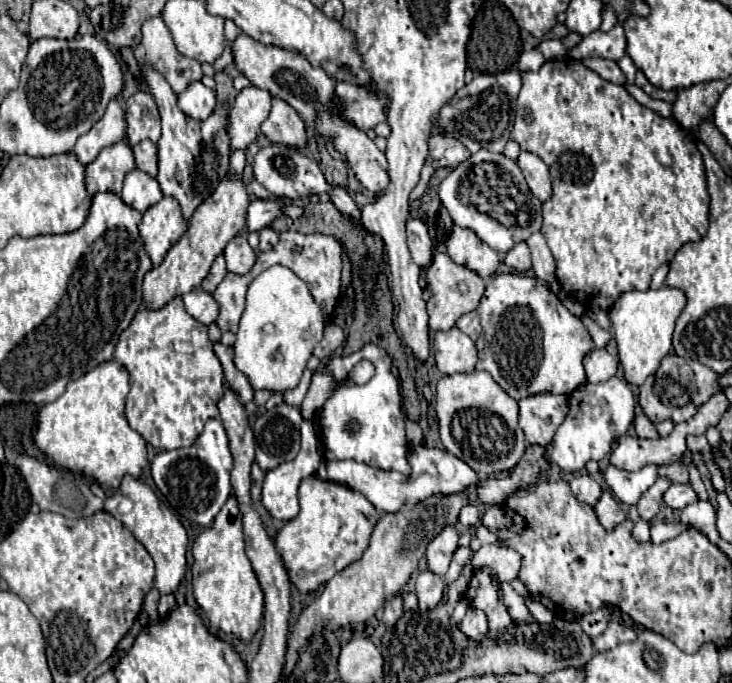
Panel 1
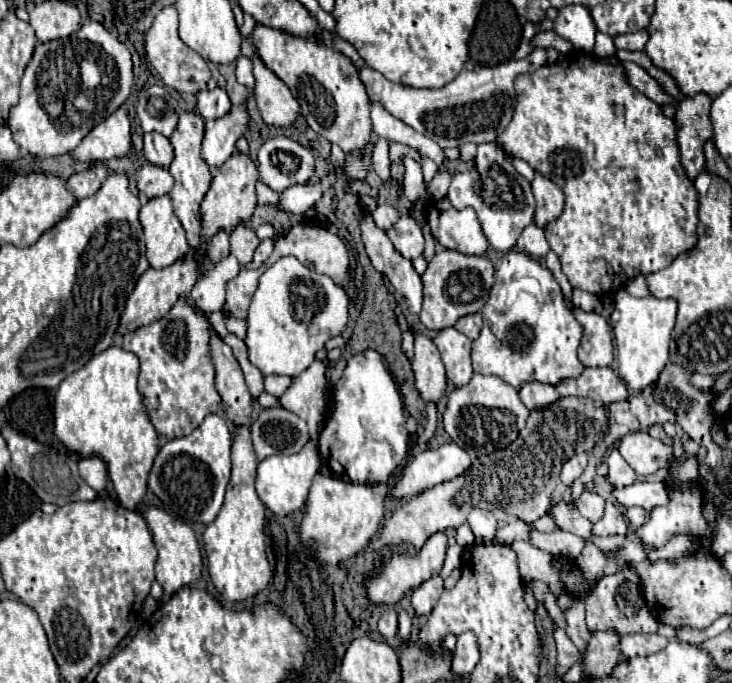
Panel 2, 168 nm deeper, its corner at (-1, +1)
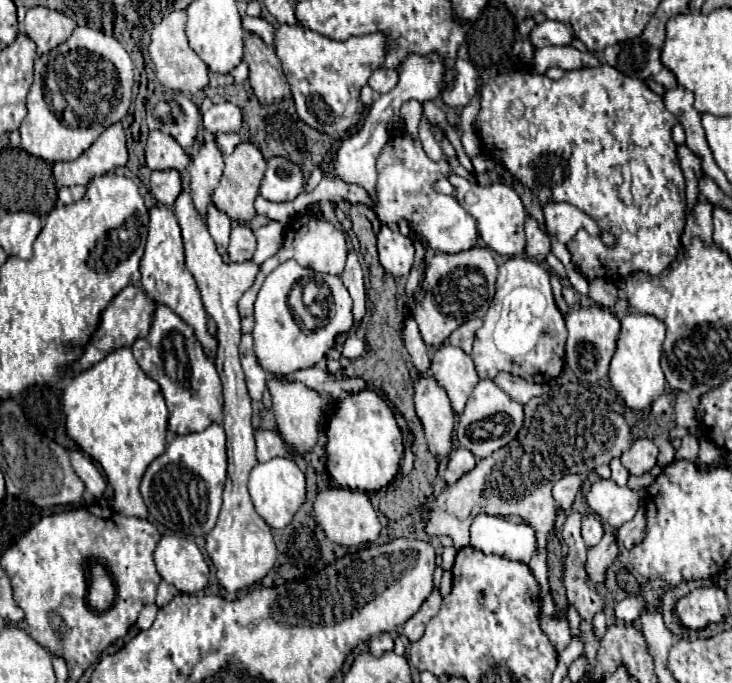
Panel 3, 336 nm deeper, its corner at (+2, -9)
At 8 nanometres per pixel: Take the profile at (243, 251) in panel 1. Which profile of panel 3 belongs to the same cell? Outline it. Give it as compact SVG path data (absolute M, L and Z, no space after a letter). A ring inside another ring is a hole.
M236 224L230 234L230 246L228 246L230 260L236 264L252 260L254 250L256 250L256 238L254 238L250 226Z

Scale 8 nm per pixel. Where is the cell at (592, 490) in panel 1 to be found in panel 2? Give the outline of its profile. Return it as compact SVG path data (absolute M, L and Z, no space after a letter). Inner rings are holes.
M585 490L585 492L581 494L581 498L577 500L577 510L579 510L591 524L595 524L595 522L603 516L603 508L605 508L605 500L603 500L599 494L591 492L591 490Z

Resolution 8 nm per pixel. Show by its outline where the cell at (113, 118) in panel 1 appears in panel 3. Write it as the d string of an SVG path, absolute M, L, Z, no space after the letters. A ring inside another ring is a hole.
M114 124L106 128L100 138L88 148L80 158L72 162L54 164L54 178L60 186L76 186L88 184L90 178L106 174L112 168L126 166L128 150L126 150L126 134L122 124Z

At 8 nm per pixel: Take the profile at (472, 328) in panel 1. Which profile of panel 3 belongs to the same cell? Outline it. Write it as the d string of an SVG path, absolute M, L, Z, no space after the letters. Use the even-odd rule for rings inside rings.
M468 320L468 322L464 322L460 328L456 328L452 334L450 334L450 338L448 338L448 342L452 344L452 346L458 346L458 348L462 348L466 354L472 350L472 342L474 342L474 334L476 334L476 330L482 326L482 320Z

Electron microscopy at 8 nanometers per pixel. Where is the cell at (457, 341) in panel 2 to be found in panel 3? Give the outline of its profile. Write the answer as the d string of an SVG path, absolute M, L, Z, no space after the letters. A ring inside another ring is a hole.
M442 344L432 356L432 372L436 380L444 386L452 402L452 410L460 414L470 392L476 388L480 380L472 358L456 346Z

